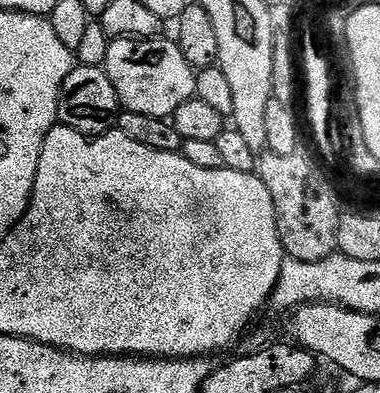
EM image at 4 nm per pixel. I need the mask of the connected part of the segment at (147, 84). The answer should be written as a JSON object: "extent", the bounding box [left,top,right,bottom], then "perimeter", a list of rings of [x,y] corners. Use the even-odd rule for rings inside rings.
{"extent":[103,35,197,119],"perimeter":[[[158,35],[148,39],[115,37],[110,40],[103,68],[120,104],[130,113],[169,119],[175,111],[179,111],[179,107],[183,107],[183,103],[197,96],[197,73],[191,63],[183,59],[183,51],[176,40],[164,41],[163,38]]]}

